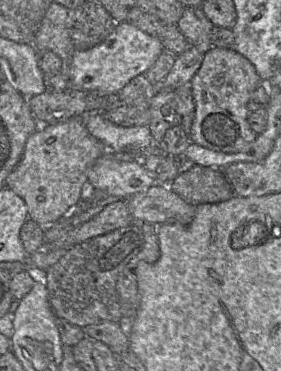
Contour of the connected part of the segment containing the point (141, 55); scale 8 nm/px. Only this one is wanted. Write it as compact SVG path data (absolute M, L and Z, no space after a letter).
M120 22L102 43L73 53L67 76L70 88L102 94L118 94L133 78L144 74L164 51L161 41L128 22Z

